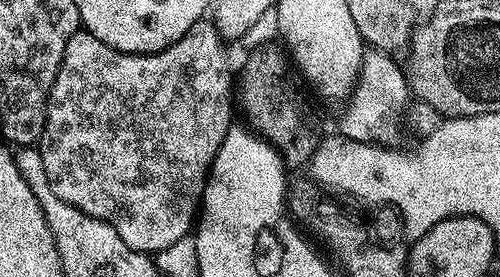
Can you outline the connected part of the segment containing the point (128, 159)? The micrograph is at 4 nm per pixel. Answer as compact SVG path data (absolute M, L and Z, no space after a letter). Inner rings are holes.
M211 18L198 20L185 35L180 38L183 44L173 42L167 49L154 54L140 54L137 52L118 52L113 46L101 42L92 32L80 30L69 38L65 46L63 65L51 88L51 98L47 105L47 127L43 131L41 151L48 178L51 180L52 190L57 198L77 206L85 214L93 218L101 218L121 234L121 238L133 250L154 254L170 248L173 242L188 235L197 220L197 213L201 208L203 188L207 185L207 177L211 170L211 163L215 161L217 150L221 142L225 142L225 134L233 126L231 120L231 60L227 57L228 45L223 35L219 33L215 22Z

